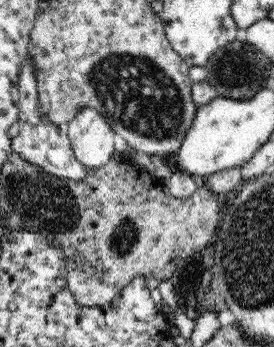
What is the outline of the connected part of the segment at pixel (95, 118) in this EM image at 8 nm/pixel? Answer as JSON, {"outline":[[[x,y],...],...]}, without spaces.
{"outline":[[[92,107],[82,108],[65,129],[75,157],[88,170],[105,166],[116,152],[116,132],[104,116]]]}

